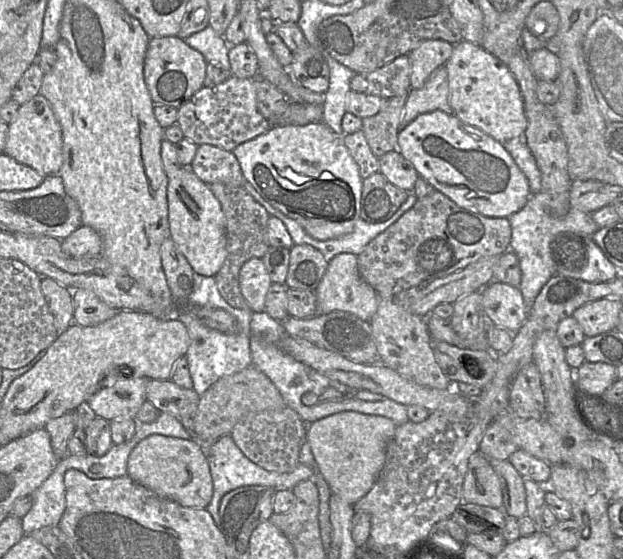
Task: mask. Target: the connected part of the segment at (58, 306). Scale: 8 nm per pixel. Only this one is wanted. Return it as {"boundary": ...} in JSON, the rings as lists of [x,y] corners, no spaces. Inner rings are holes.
{"boundary":[[[48,277],[41,278],[40,286],[49,310],[54,317],[57,332],[61,335],[74,323],[73,292]]]}

